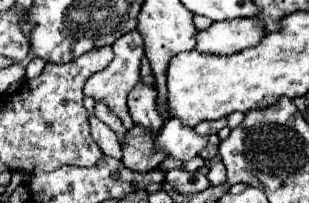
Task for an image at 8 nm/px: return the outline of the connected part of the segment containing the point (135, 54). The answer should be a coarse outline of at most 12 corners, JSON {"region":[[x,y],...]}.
{"region":[[135,31],[115,41],[113,61],[87,79],[105,101],[131,129],[129,91],[141,81],[145,43]]}

